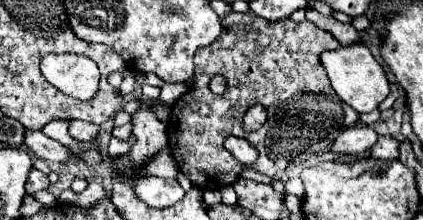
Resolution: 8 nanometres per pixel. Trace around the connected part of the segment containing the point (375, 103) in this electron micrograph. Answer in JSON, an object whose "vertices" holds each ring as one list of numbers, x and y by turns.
{"vertices":[[355,43,349,47,341,47,335,51,321,53,321,63,329,75,331,87,335,93,351,105,357,113,369,113,379,107,379,103,389,95,389,81,383,71,383,67,377,63,377,59,371,55,369,47,363,43]]}

